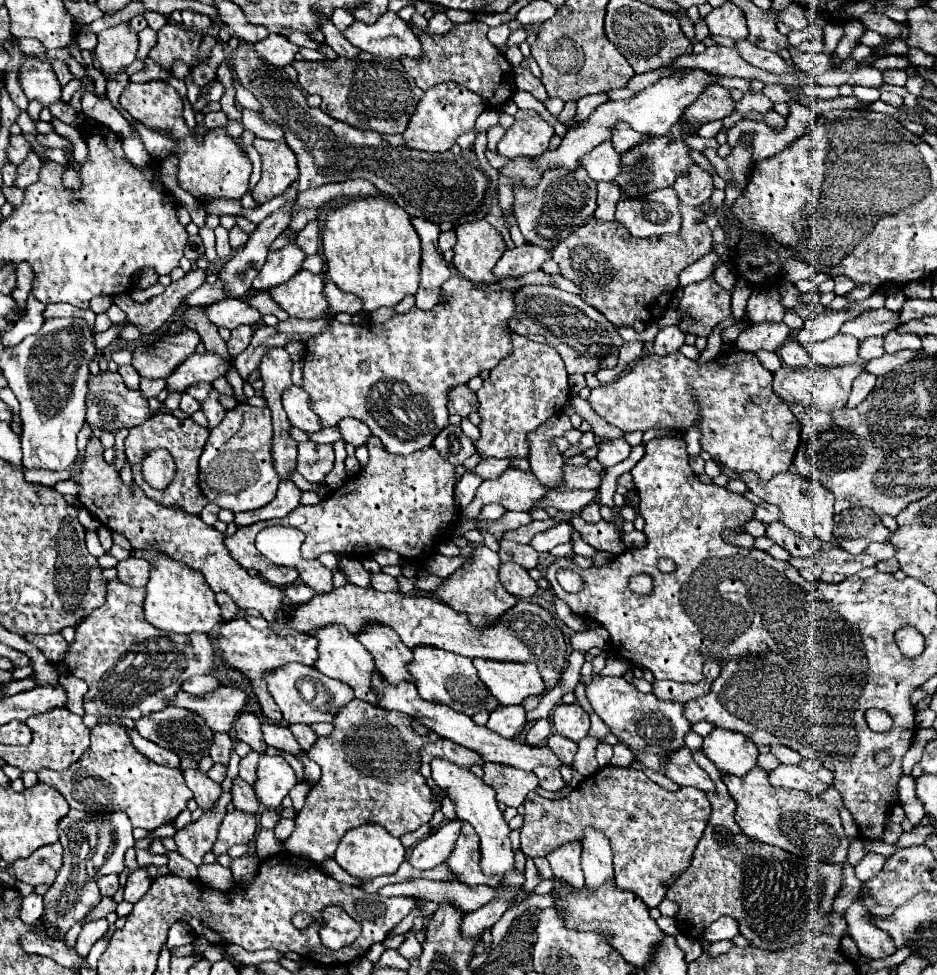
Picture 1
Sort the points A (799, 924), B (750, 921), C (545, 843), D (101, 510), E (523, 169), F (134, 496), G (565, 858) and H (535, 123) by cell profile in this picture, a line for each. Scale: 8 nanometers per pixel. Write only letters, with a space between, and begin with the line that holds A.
A B
C
D F
E
G
H

